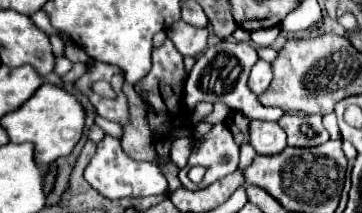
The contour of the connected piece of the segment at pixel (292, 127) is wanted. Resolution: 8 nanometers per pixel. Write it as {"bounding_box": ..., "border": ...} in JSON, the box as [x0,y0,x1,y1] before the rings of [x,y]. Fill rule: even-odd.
{"bounding_box":[278,114,330,146],"border":[[[284,114],[278,124],[288,136],[288,146],[318,146],[330,140],[322,126],[322,116],[296,116]]]}

